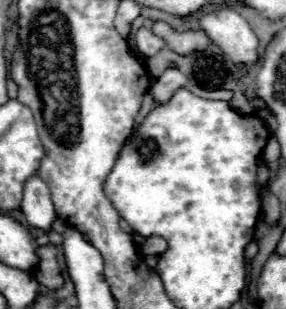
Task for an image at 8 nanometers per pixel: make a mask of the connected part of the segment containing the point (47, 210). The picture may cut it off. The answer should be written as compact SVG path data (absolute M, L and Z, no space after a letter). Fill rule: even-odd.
M34 175L26 181L20 209L26 215L30 227L38 227L44 231L52 229L56 211L54 211L52 199L50 199L50 189L38 175Z

